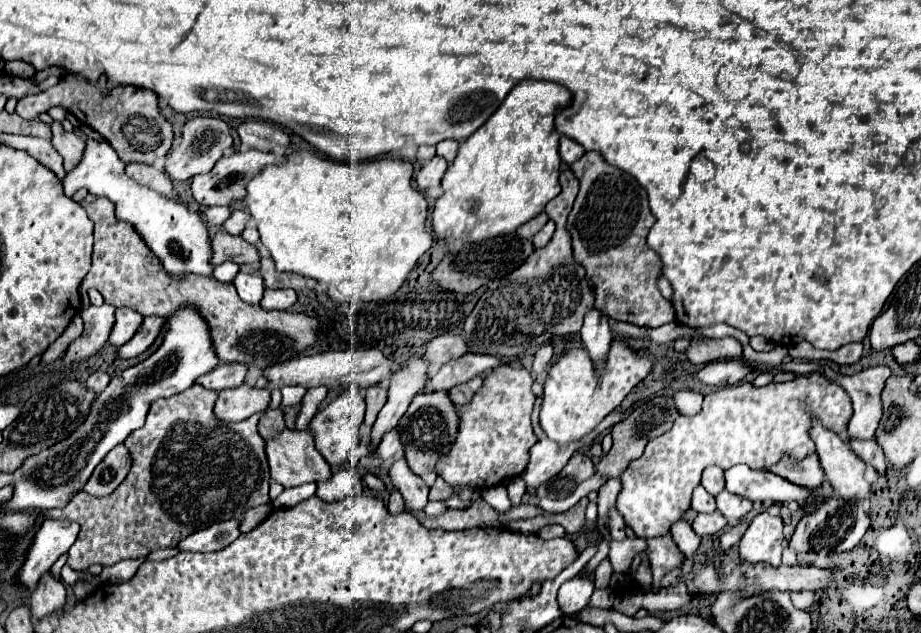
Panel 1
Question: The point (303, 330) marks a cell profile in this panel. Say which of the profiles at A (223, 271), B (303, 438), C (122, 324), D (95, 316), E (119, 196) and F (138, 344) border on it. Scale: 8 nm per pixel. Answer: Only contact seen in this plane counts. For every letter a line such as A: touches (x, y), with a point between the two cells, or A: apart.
A: touches (220, 280)
B: apart
C: touches (131, 308)
D: touches (110, 305)
E: touches (144, 240)
F: touches (156, 315)

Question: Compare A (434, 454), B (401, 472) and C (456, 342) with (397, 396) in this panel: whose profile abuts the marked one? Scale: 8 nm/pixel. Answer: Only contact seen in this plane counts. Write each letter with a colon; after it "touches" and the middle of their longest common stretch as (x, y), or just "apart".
A: touches (408, 408)
B: apart
C: touches (426, 360)

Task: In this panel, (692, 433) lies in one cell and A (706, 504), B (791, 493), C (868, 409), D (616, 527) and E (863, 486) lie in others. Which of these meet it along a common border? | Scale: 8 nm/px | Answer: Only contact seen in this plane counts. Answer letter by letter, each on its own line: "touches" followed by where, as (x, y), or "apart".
A: touches (691, 495)
B: touches (747, 465)
C: touches (849, 400)
D: touches (621, 515)
E: touches (824, 427)

